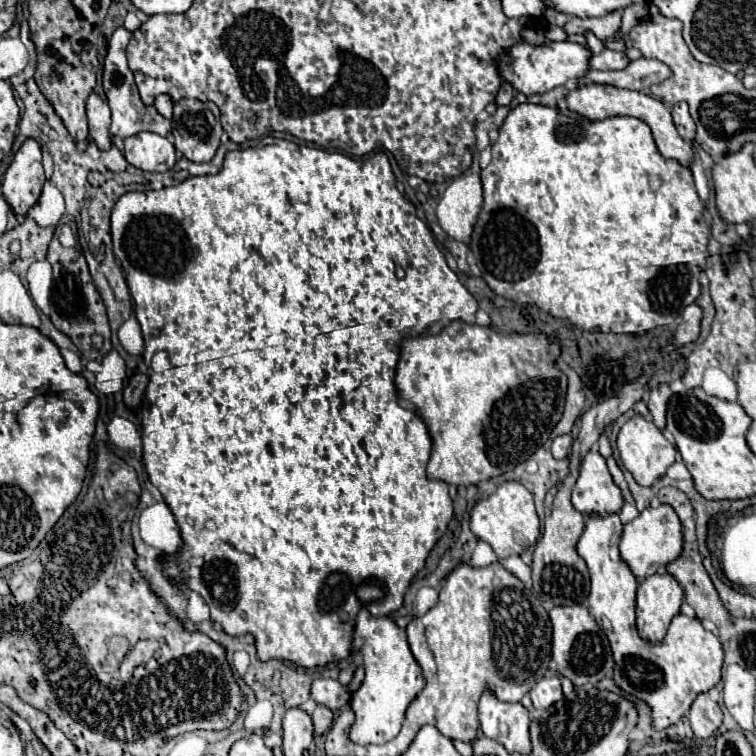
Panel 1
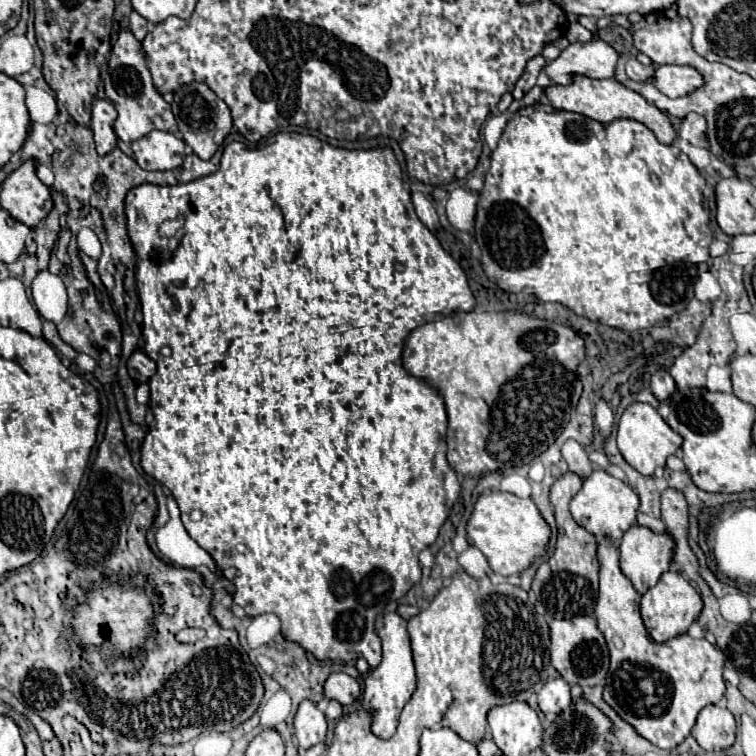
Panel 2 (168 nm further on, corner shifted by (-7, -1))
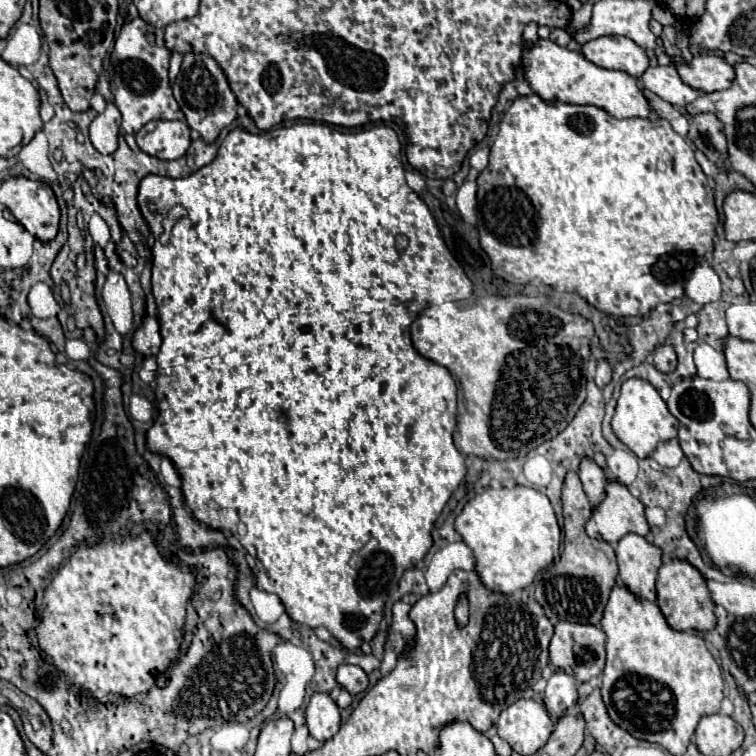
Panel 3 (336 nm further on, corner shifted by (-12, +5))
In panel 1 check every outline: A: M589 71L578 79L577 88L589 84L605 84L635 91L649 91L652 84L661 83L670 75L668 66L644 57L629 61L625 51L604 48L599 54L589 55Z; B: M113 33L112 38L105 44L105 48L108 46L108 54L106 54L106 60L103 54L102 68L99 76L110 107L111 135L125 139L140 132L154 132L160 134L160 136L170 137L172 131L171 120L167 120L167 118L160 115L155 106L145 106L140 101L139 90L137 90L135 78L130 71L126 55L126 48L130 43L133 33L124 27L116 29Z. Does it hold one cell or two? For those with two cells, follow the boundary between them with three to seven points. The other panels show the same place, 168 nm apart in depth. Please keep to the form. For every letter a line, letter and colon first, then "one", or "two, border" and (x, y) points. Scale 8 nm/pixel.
A: two, border (629, 61), (622, 69), (589, 69)
B: one

